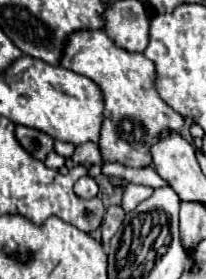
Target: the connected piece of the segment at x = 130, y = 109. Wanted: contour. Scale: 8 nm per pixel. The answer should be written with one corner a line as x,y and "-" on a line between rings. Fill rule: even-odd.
83,30
71,34
65,48
63,68
83,74
99,84
105,96
105,122
99,140
101,156
109,162
121,162
131,168
151,164
151,146
155,146
163,134
183,130
183,116
167,106
155,88
155,64
137,52
119,48
103,30

